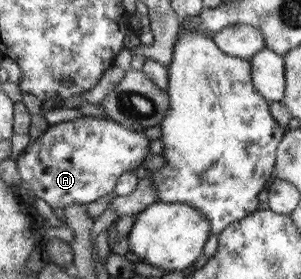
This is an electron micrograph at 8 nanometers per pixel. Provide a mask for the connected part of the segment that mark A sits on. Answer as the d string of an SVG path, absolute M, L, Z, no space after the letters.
M83 115L76 120L49 125L38 139L29 142L26 150L16 158L18 172L24 181L23 187L34 190L38 198L45 200L52 208L66 208L74 204L86 205L101 199L115 190L119 176L136 171L143 160L151 154L151 139L143 131L135 131L122 126L112 119Z

